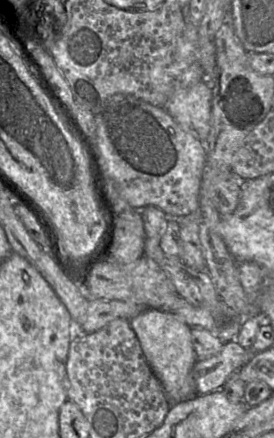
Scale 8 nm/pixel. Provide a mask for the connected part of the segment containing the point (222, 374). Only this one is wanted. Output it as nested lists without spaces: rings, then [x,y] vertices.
[[[235,339],[224,343],[221,351],[206,359],[197,359],[192,374],[198,394],[222,390],[235,371],[239,371],[255,355],[251,348],[244,348]]]

